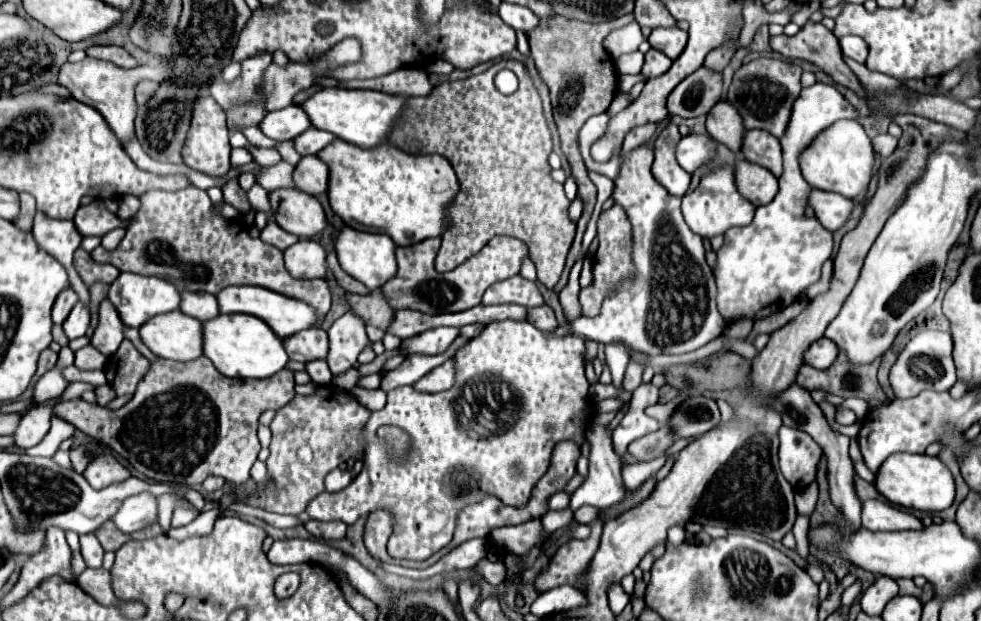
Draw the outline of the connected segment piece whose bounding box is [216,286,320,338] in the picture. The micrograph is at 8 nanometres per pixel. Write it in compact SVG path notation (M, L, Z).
M228 286L224 288L218 296L218 304L220 304L220 314L252 314L260 320L264 320L280 338L288 338L292 334L298 334L302 330L308 328L316 328L320 324L318 320L318 312L300 300L288 298L284 294L276 294L268 288L260 288L260 286Z

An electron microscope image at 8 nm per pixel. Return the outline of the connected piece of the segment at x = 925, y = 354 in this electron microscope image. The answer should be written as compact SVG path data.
M922 330L918 332L906 348L900 352L896 364L890 370L890 384L894 388L896 398L914 398L922 390L936 390L944 392L950 390L956 382L956 368L952 360L952 334L942 330Z

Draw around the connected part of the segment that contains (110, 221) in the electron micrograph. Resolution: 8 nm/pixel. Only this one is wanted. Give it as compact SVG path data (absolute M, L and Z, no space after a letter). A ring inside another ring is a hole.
M94 200L92 204L78 208L78 212L74 216L74 224L82 236L104 236L106 232L110 232L118 226L126 228L128 220L116 218L112 212L108 212L104 208L104 204L100 200Z

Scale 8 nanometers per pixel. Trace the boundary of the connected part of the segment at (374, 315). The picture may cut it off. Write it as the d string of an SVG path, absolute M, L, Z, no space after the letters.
M370 292L366 296L360 294L350 294L346 296L352 310L366 322L374 324L378 328L388 328L394 320L394 308L388 304L386 296L382 292Z

